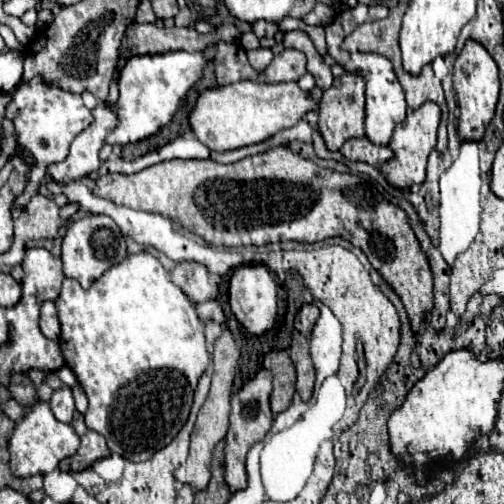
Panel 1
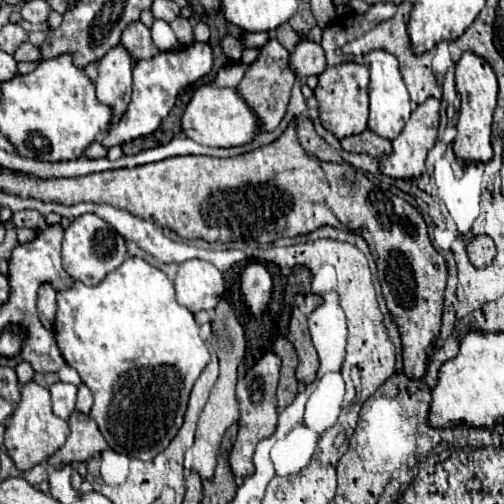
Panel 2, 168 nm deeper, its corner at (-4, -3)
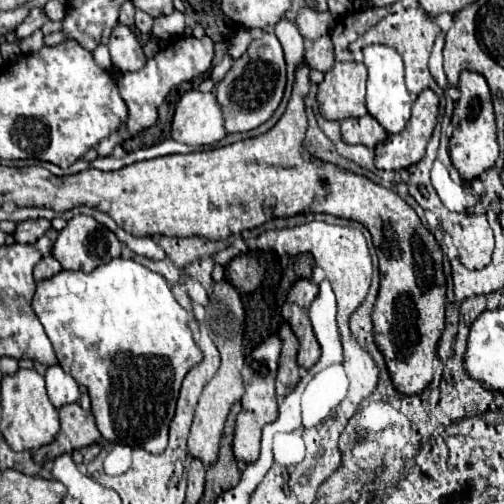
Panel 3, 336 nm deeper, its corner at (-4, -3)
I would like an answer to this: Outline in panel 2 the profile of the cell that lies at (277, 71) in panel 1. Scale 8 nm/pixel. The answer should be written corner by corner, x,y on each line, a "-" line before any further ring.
310,40
298,42
298,46
290,54
290,68
300,80
322,74
326,70
326,58
322,46

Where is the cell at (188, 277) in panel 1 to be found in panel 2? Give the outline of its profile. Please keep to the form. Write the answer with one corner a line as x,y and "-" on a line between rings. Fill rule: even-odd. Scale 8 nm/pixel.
190,260
182,264
174,284
178,286
180,302
192,312
198,310
210,312
224,296
224,278
220,270
202,260
-
200,264
204,264
202,272
200,272

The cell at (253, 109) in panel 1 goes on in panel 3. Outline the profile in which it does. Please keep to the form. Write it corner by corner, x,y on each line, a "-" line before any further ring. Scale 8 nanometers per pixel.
190,90
174,110
170,134
176,142
190,146
210,146
226,136
224,120
216,96

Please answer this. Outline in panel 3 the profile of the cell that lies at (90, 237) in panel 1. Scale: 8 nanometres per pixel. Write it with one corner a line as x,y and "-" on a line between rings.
78,214
72,220
68,220
66,228
58,234
58,240
52,246
52,256
62,264
66,270
82,270
90,272
100,264
106,264
112,258
120,256
120,240
114,232
110,232
106,226
98,224
92,216

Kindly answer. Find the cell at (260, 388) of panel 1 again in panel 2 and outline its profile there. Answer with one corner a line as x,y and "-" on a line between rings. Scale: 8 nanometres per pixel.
268,352
264,354
244,376
242,382
238,382
236,398
240,404
240,420
238,420
238,438
230,452
230,468
236,478
246,478
254,472
252,454
260,440
272,436
276,430
278,414
276,414
276,386
278,386
278,374
280,374
280,360
276,354

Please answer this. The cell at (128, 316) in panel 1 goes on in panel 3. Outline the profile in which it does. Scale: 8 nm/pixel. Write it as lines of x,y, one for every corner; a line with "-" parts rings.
112,258
108,264
100,264
96,266
92,272
80,272
80,270
60,270
56,272
52,278
44,278
44,280
38,280
36,282
36,292
34,292
34,298
32,298
32,310
36,312
38,320
42,322
54,350
56,350
56,356
58,356
58,364
64,368
64,372
72,374
76,378
78,384
84,384
88,386
88,394
92,398
92,412
96,416
96,424
98,424
98,430
100,434
110,440
110,442
116,442
116,444
126,444
126,446
140,446
152,454
160,454
164,452
166,444
168,444
168,426
174,418
174,410
176,410
176,398
180,394
180,386
182,386
182,380
184,376
188,374
188,370
192,366
196,366
204,354
202,350
196,346
194,338
192,338
192,332
188,328
188,312
176,302
174,294
170,292
170,286
168,282
148,270
146,266
134,262
132,258

